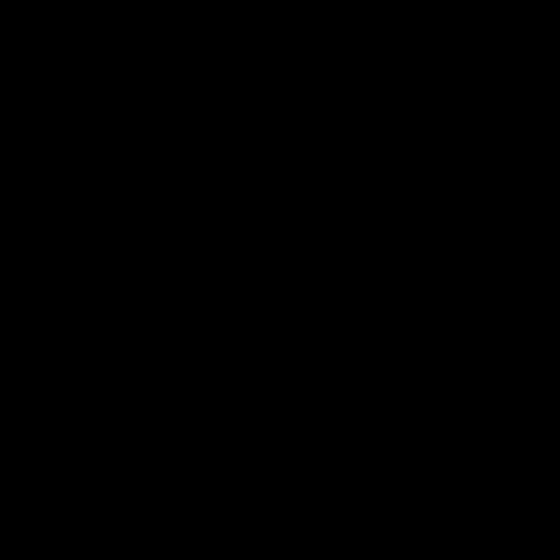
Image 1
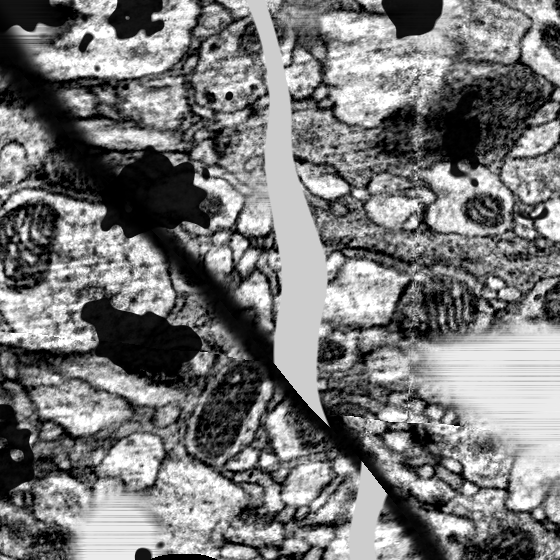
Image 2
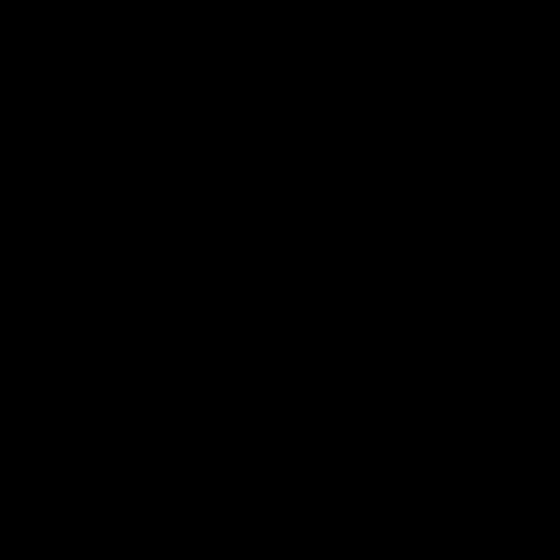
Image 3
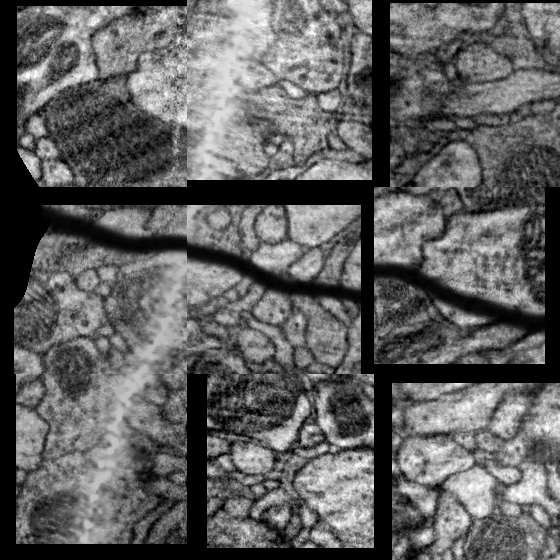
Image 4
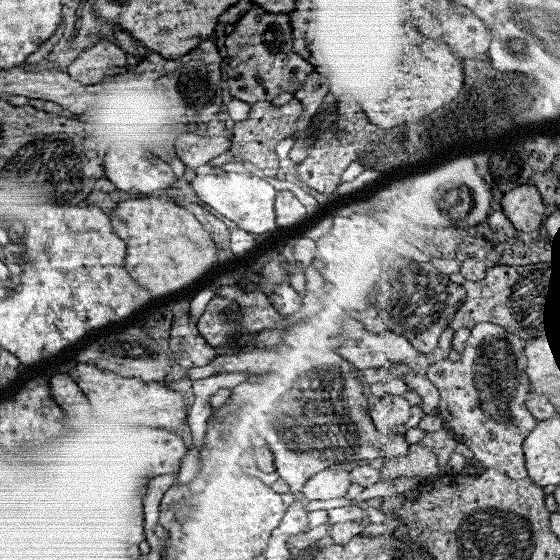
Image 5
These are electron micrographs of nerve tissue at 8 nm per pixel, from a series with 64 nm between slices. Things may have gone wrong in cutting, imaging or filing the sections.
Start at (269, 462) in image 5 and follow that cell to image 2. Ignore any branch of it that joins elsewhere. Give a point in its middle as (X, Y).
(247, 459)

